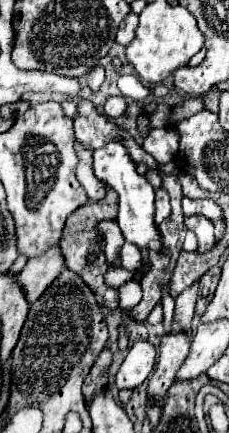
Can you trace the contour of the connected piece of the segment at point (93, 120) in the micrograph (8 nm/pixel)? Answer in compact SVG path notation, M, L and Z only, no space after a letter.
M82 101L78 105L78 115L74 119L74 131L76 131L78 143L82 147L90 149L90 151L102 147L110 139L120 139L126 145L128 154L135 163L147 165L146 178L148 182L155 189L162 185L162 178L158 173L156 160L136 143L131 134L123 129L119 130L106 117L98 115L98 111L94 109L94 105L90 101Z

